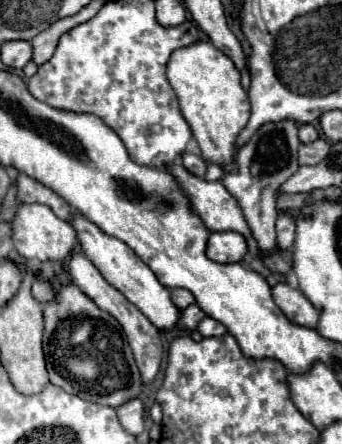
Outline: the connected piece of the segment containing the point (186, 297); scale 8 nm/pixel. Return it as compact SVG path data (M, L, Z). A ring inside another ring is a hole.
M175 288L175 290L171 290L171 300L173 300L173 304L175 304L179 310L185 310L189 304L195 302L193 294L191 294L189 290L185 290L185 288Z

